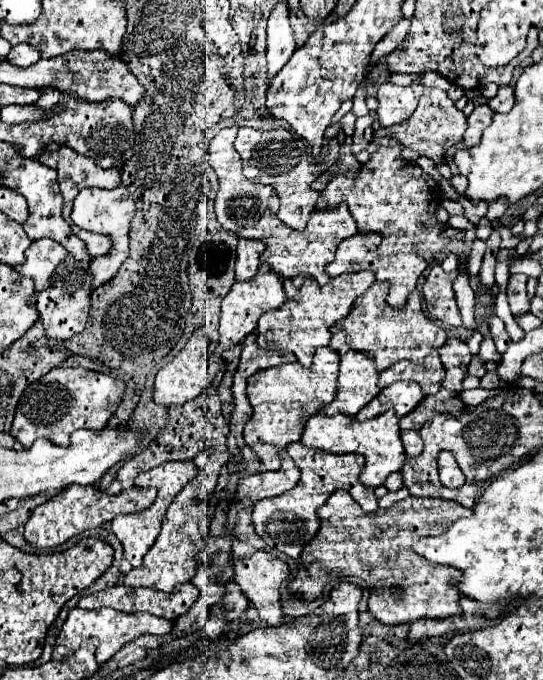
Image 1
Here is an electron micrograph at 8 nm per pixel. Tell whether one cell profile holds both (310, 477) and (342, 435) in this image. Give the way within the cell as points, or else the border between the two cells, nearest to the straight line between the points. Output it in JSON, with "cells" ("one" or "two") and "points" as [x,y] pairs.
{"cells":"two","points":[[300,442],[300,444],[308,448],[322,449],[329,453],[363,454],[366,465],[363,467],[360,480],[367,487],[374,489]]}

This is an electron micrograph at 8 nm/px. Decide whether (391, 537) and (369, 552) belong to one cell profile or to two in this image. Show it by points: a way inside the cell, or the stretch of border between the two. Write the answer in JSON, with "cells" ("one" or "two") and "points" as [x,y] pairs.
{"cells":"one","points":[[383,542]]}

